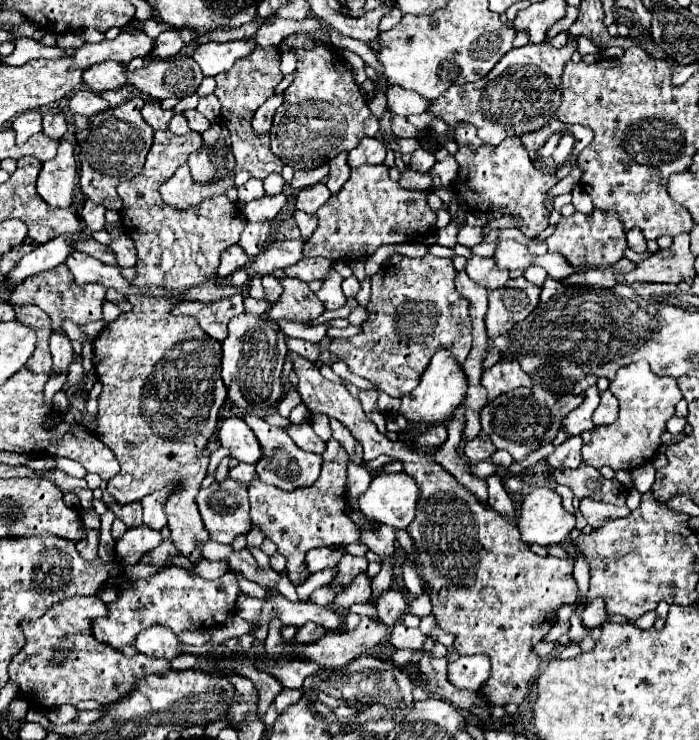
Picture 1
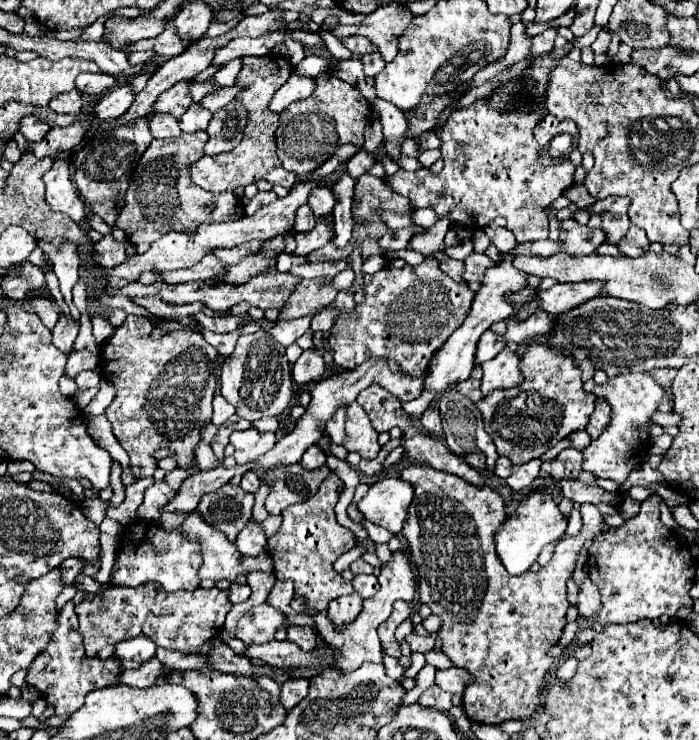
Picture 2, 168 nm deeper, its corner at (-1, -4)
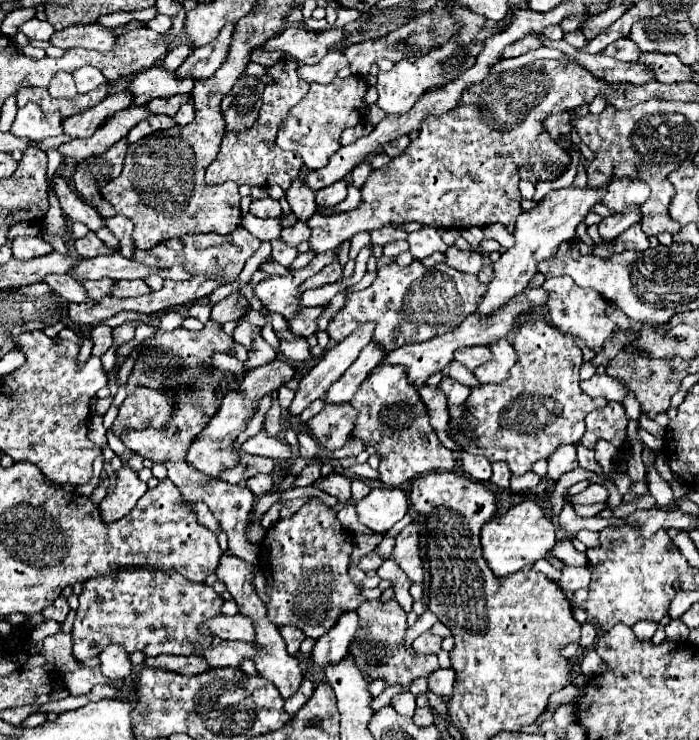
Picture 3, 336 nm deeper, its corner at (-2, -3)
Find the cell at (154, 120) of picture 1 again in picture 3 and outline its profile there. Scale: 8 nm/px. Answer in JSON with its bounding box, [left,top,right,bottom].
[175,25,233,81]

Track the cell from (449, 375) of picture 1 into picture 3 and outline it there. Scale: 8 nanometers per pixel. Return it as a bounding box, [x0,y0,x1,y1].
[477,187,605,317]

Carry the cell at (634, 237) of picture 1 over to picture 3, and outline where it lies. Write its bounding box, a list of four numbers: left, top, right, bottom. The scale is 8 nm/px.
[595,223,649,257]

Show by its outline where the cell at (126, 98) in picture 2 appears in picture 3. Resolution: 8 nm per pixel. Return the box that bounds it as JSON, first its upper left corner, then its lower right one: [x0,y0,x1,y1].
[125,67,193,105]

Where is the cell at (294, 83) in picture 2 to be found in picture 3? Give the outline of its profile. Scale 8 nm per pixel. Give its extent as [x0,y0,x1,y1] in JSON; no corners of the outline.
[299,53,349,85]

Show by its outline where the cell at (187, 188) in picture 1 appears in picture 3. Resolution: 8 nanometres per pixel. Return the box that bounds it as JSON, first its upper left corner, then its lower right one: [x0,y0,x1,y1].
[205,59,309,191]

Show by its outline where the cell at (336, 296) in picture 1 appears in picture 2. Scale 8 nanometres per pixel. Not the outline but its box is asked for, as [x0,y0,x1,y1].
[332,266,354,290]

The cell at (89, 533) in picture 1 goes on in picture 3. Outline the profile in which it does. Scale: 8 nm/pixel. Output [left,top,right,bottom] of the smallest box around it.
[41,595,69,623]

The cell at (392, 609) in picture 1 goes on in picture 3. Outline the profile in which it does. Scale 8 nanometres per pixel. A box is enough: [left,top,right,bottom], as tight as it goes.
[349,601,439,689]

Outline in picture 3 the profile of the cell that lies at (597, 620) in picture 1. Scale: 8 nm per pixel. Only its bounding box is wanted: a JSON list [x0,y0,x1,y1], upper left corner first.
[559,567,591,593]

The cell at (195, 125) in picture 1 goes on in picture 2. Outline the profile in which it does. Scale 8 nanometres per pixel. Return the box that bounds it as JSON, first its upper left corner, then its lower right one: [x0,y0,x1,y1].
[178,104,212,132]

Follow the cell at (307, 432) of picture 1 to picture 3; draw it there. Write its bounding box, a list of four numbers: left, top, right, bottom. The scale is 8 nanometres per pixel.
[295,457,321,487]

